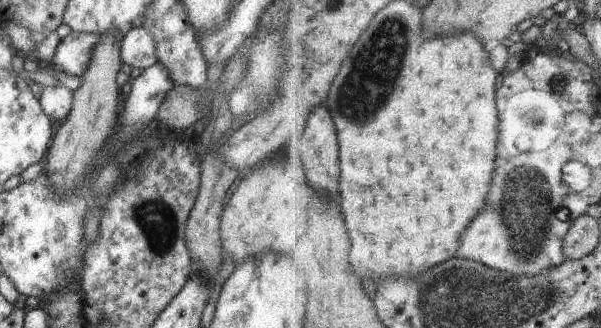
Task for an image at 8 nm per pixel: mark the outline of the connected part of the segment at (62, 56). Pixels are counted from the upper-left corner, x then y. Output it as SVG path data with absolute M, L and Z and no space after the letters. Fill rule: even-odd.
M71 32L60 39L55 46L53 57L47 63L37 60L38 69L50 75L51 69L55 69L67 75L81 76L87 69L95 43L97 43L95 33Z

